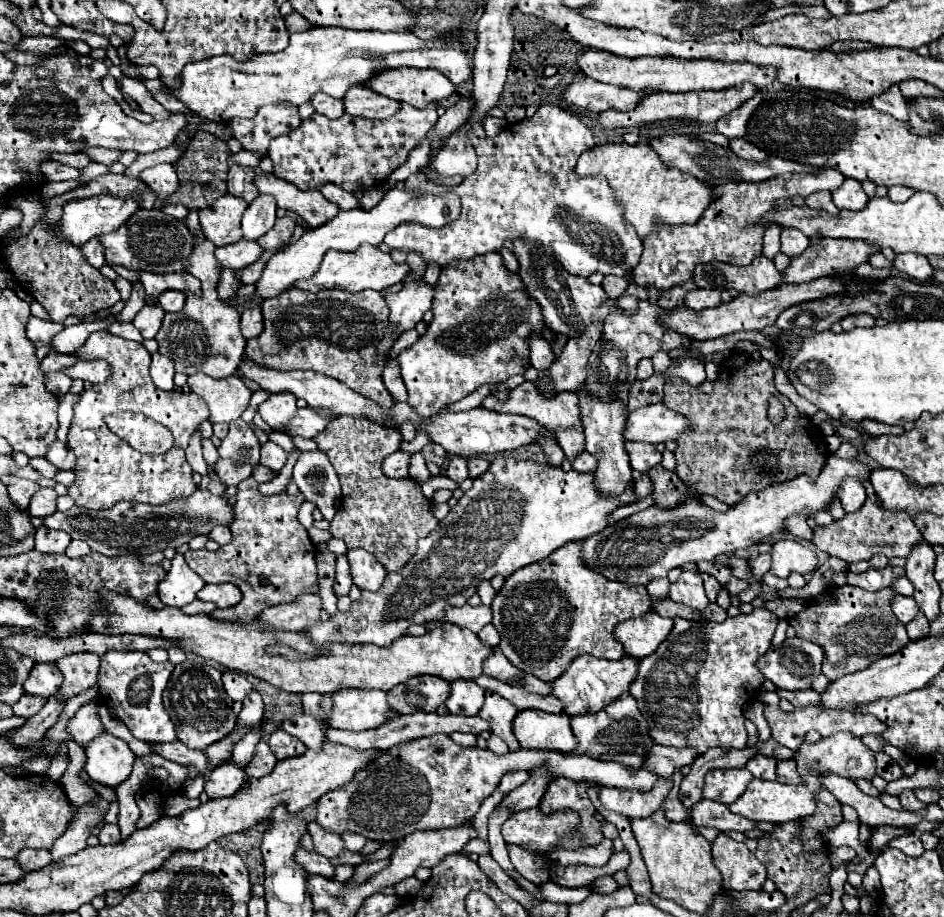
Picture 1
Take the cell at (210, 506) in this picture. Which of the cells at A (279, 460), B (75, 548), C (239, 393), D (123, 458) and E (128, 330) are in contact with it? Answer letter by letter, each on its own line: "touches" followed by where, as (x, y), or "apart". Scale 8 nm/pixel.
A: apart
B: touches (83, 541)
C: apart
D: touches (138, 501)
E: apart

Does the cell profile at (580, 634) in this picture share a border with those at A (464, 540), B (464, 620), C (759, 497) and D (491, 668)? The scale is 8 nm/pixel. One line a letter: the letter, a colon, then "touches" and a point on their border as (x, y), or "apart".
A: touches (545, 557)
B: touches (488, 622)
C: touches (603, 574)
D: touches (517, 666)

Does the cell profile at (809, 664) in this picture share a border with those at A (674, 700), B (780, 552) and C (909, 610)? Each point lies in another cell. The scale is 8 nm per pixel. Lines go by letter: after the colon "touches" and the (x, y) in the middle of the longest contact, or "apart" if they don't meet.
A: touches (760, 658)
B: apart
C: apart

